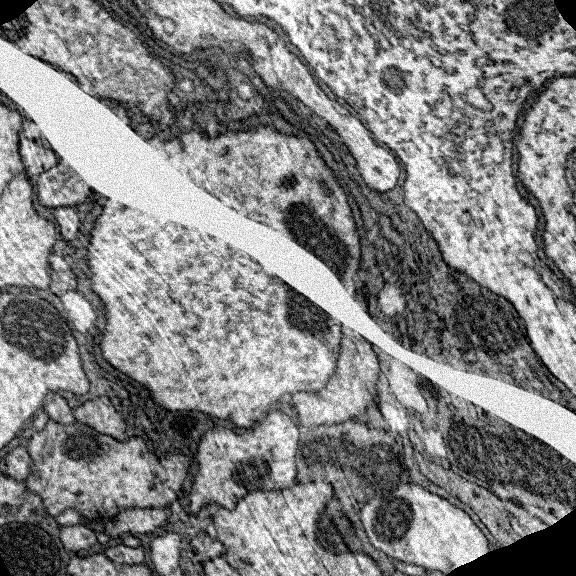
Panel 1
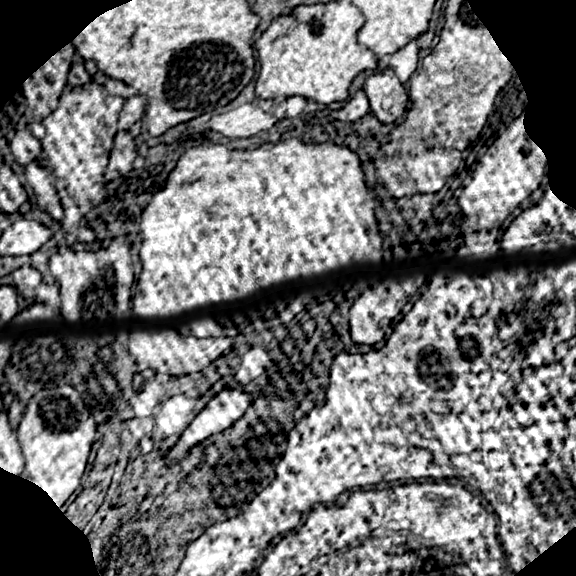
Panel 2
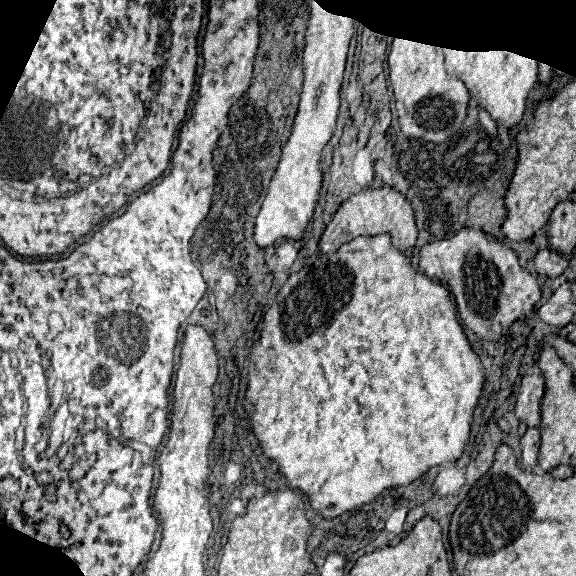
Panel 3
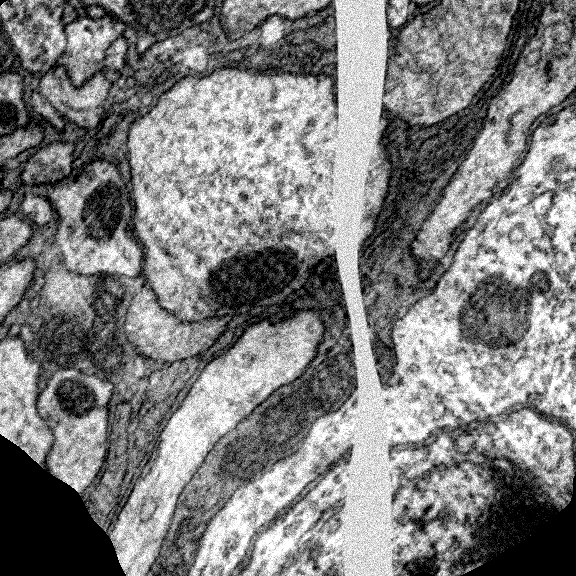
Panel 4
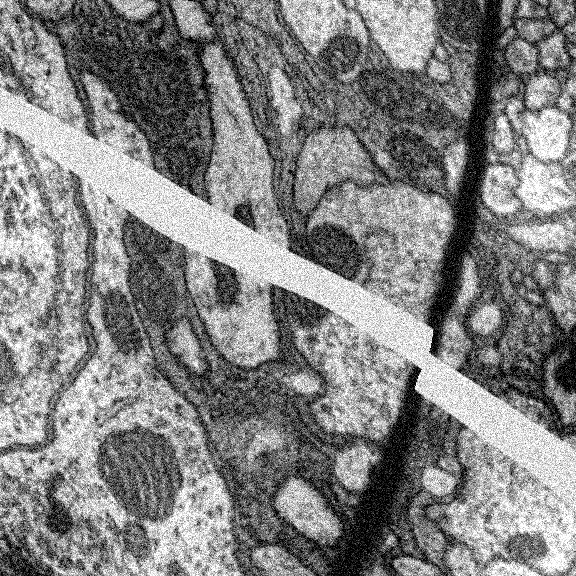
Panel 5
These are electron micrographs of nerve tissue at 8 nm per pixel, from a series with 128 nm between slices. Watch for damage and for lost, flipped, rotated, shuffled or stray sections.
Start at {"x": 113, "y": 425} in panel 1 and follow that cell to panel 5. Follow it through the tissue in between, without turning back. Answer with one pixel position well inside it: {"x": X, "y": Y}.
{"x": 564, "y": 235}

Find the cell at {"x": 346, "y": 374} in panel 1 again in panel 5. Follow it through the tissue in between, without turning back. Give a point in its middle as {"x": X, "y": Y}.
{"x": 328, "y": 156}

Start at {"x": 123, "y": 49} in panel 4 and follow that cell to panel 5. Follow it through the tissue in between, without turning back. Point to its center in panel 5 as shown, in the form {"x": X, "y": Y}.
{"x": 545, "y": 274}

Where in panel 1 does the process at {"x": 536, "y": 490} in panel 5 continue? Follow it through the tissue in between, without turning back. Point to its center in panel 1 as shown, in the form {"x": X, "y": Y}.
{"x": 14, "y": 240}

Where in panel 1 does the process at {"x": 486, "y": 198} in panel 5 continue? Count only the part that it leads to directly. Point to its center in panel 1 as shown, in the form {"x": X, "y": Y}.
{"x": 165, "y": 554}

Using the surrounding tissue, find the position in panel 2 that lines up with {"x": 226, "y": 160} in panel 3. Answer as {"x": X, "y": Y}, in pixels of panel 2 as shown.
{"x": 264, "y": 472}

